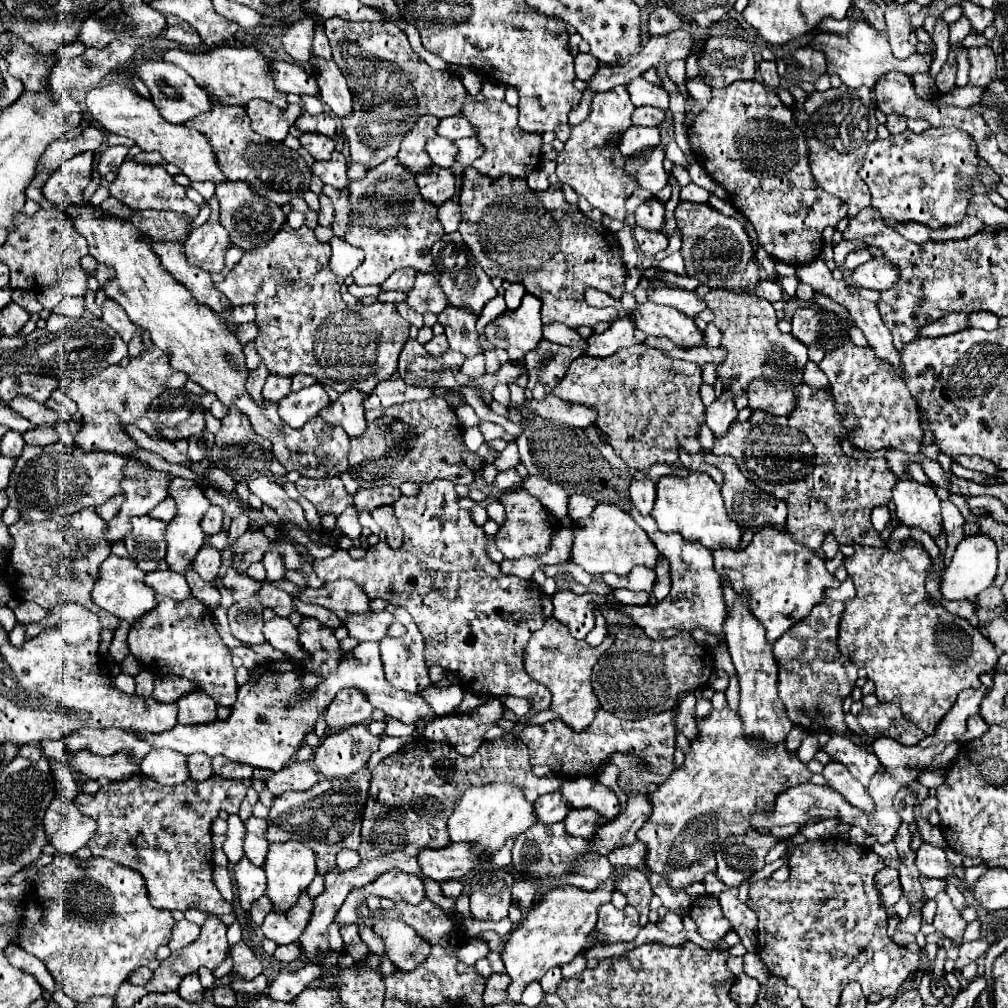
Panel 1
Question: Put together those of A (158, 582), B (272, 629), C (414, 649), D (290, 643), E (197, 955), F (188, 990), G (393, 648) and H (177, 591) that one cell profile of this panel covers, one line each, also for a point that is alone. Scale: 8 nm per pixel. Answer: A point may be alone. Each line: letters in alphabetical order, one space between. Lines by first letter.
A H
B D
C G
E
F

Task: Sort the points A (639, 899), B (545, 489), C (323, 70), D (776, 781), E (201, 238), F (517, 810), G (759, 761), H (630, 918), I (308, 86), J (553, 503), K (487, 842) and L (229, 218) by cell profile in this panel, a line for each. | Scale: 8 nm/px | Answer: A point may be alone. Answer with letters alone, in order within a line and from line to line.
A
B J
C
D G
E
F K
H
I
L

